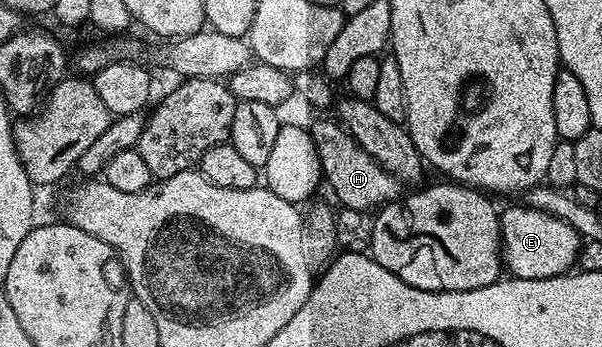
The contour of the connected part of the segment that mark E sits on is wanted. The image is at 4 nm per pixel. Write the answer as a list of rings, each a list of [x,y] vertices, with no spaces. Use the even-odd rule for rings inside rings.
[[[521,205],[499,212],[502,263],[509,276],[518,279],[549,279],[567,275],[577,266],[582,238],[566,221],[538,208]]]

